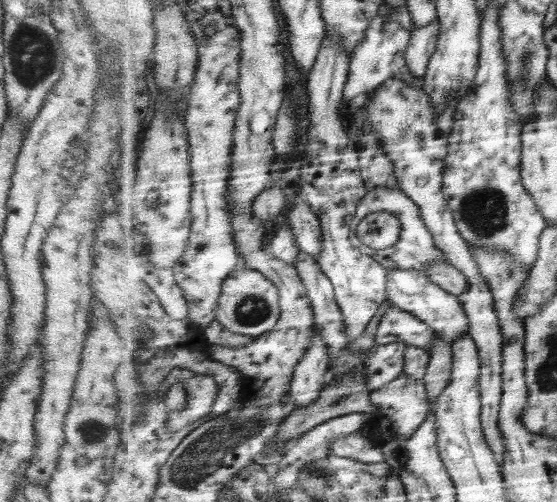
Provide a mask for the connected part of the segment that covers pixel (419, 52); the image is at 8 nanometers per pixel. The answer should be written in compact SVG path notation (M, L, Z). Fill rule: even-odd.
M441 17L431 24L417 28L408 50L408 69L415 77L426 77L433 55L436 54L441 35Z

